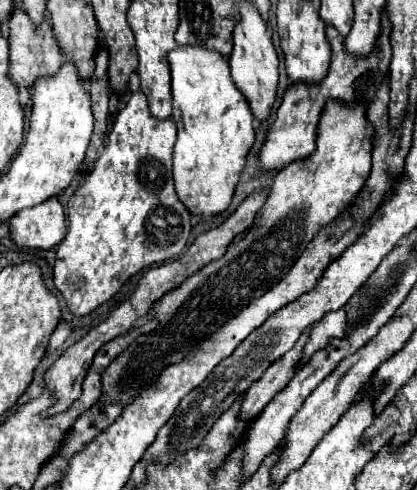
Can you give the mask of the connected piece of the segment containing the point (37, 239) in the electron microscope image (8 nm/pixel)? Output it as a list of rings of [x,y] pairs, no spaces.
[[[56,197],[30,207],[22,209],[10,219],[10,239],[18,247],[28,249],[52,249],[56,247],[66,235],[66,219],[64,209]]]

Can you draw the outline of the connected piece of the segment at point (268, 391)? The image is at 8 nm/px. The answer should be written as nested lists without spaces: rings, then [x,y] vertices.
[[[308,329],[300,335],[296,345],[284,357],[276,359],[266,369],[264,377],[260,377],[260,381],[256,381],[256,385],[252,385],[252,389],[244,393],[244,401],[242,401],[244,421],[254,419],[274,399],[274,395],[280,393],[284,385],[288,385],[288,381],[294,377],[292,369],[296,369],[296,361],[300,361],[300,349],[304,349],[304,341],[308,341]]]

